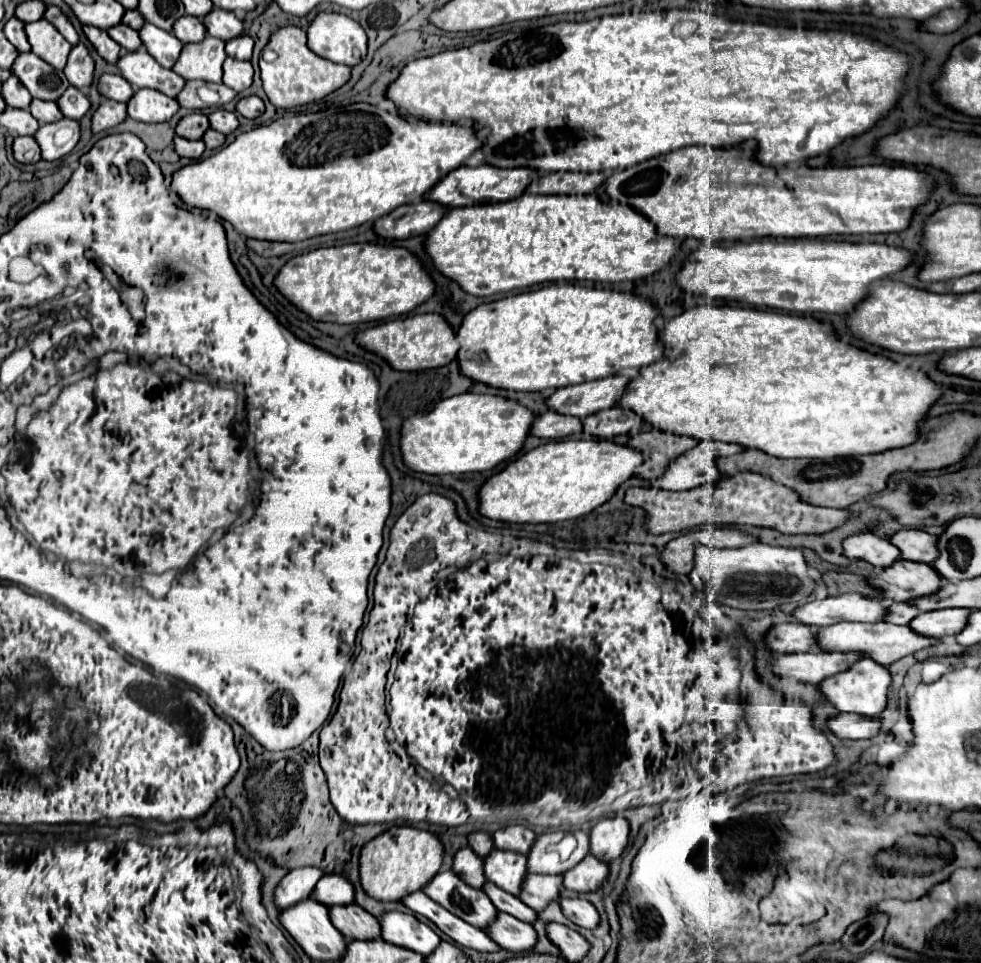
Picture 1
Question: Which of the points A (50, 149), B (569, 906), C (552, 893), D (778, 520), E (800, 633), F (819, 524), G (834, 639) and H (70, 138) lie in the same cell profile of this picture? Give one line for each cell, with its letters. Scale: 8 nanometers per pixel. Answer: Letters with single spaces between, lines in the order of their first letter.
A H
B
C
D F
E
G

